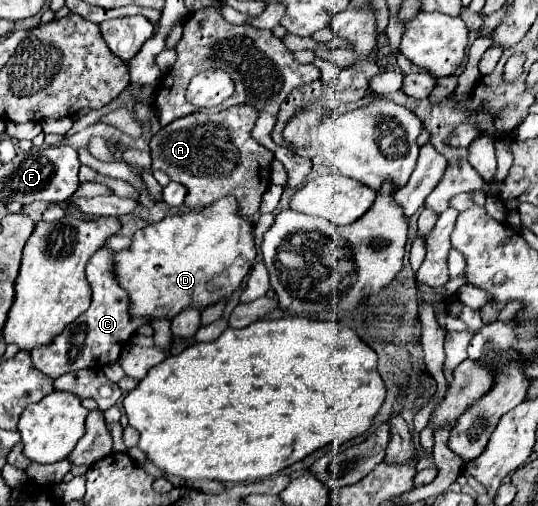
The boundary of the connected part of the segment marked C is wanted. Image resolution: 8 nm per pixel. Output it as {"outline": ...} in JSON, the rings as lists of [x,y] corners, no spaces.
{"outline":[[[100,248],[88,260],[86,280],[92,288],[90,308],[82,316],[78,316],[48,348],[36,348],[36,352],[32,352],[32,364],[52,380],[80,368],[100,368],[106,364],[106,356],[108,356],[108,364],[118,360],[124,344],[130,340],[136,328],[148,324],[146,320],[132,320],[128,316],[124,290],[116,284],[110,262],[112,262],[112,252],[106,248]]]}

